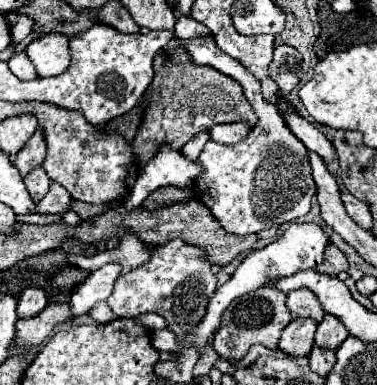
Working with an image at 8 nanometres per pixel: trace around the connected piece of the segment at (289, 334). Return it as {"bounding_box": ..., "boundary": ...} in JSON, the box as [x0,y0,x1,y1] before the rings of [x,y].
{"bounding_box":[279,319,317,357],"boundary":[[[293,319],[279,339],[279,349],[291,357],[307,357],[313,349],[317,323],[311,319]]]}

